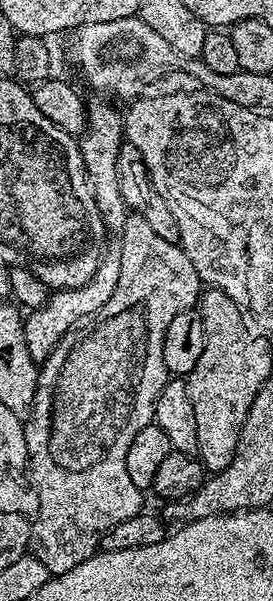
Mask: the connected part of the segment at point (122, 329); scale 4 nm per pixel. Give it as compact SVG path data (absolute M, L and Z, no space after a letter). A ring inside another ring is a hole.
M133 213L126 218L125 227L119 232L119 239L121 239L121 244L119 244L121 252L119 285L115 285L115 293L111 293L111 301L107 301L107 305L103 305L99 318L96 320L98 323L82 339L77 339L73 343L74 336L72 334L63 336L59 345L49 354L44 363L40 364L37 372L37 388L31 408L33 419L26 418L24 420L29 477L39 497L39 509L32 520L33 532L29 546L31 554L47 567L50 576L67 573L67 569L75 569L75 565L96 555L101 546L101 539L113 526L117 526L120 522L127 521L128 518L135 517L143 511L143 505L141 505L143 492L131 482L131 476L127 473L127 449L131 449L131 441L135 441L135 433L139 433L139 429L154 422L153 414L157 398L159 393L163 393L165 384L171 378L167 365L163 365L163 341L167 337L167 325L171 325L171 321L175 321L175 317L179 317L179 313L194 310L203 294L203 284L199 273L195 269L195 265L191 265L191 257L187 257L180 242L163 241L163 237L159 237L159 233L155 233L155 229L151 229L151 225L147 225L147 221L143 221L141 215Z

